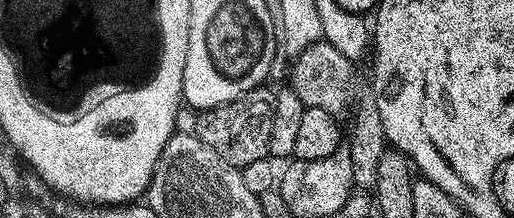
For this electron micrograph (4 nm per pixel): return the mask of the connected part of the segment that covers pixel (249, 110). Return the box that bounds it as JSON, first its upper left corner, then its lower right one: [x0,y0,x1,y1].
[193,85,276,169]

